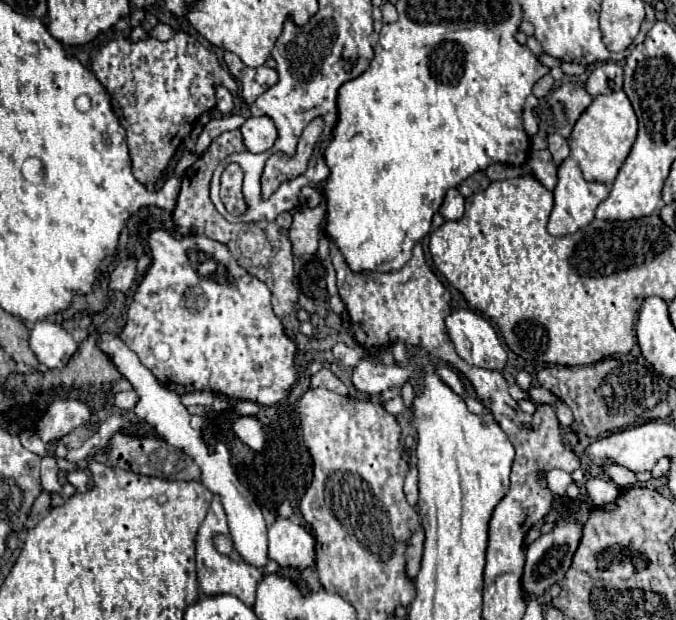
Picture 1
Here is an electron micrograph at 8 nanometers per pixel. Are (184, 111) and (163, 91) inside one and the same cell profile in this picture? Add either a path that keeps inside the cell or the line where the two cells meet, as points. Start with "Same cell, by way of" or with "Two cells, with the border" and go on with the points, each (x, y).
Same cell, by way of (172, 106)

